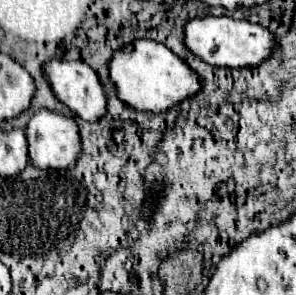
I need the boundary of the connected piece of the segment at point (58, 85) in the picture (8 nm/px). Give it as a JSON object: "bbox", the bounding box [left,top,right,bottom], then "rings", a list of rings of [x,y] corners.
{"bbox":[44,60,108,122],"rings":[[[52,60],[44,66],[44,72],[52,84],[54,94],[74,112],[78,114],[82,120],[88,122],[96,122],[100,118],[106,116],[108,112],[108,96],[106,96],[106,88],[98,78],[98,72],[94,68],[90,68],[86,62],[68,62],[68,60]]]}

